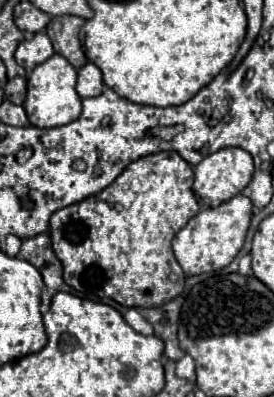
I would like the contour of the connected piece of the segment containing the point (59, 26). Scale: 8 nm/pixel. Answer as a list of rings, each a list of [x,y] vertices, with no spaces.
[[[53,16],[47,24],[47,36],[51,38],[55,52],[67,58],[77,70],[87,64],[87,56],[79,42],[79,30],[83,22],[85,20],[79,16]]]

